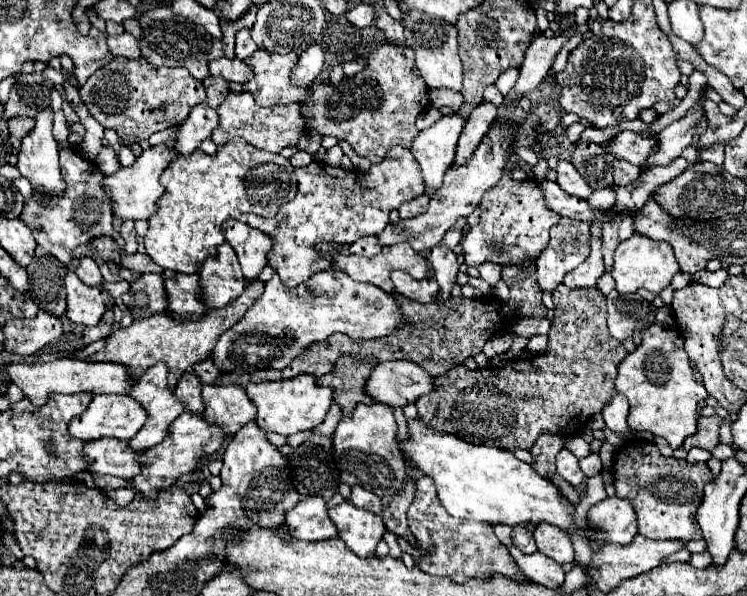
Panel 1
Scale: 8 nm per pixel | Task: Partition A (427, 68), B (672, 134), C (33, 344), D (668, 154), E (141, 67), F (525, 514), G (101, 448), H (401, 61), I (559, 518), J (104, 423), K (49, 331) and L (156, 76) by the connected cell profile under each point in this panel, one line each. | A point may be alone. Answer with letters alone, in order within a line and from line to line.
A
B D
C K
E L
F I
G
H
J

